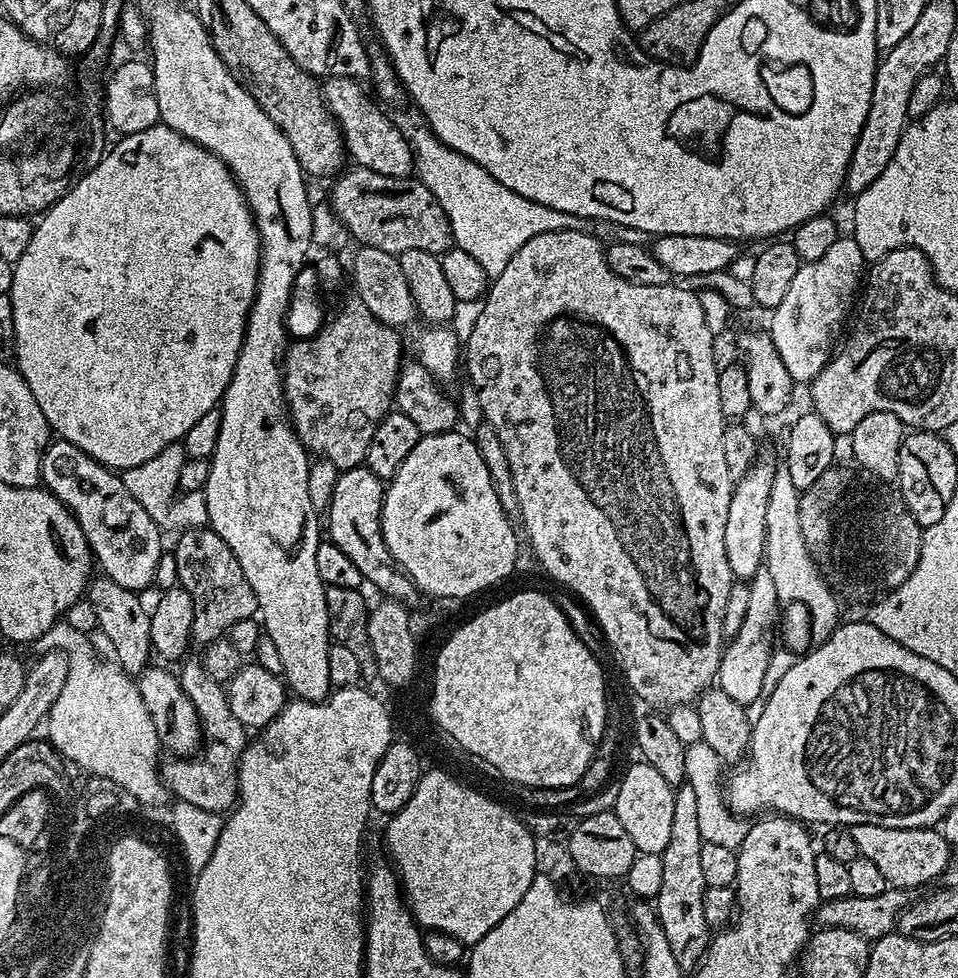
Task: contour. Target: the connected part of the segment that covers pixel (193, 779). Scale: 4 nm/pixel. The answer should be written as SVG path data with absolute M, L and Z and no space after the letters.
M184 668L179 670L178 677L182 690L189 695L190 701L197 708L203 745L198 754L191 758L165 759L159 767L160 778L164 781L165 789L171 795L172 792L176 795L174 797L177 801L219 814L231 813L236 807L240 790L238 765L240 756L244 753L246 730L230 710L225 685L214 682L214 678L210 678L210 674L203 670L191 672L190 669Z

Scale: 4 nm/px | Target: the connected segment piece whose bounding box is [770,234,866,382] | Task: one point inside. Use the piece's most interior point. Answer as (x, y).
(804, 325)

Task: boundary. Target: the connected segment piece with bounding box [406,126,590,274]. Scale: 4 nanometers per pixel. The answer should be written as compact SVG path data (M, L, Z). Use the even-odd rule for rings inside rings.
M421 126L421 128L407 129L406 135L408 143L412 145L415 175L426 186L426 190L430 190L430 194L434 194L434 198L438 198L442 210L446 210L446 218L450 218L450 230L455 247L466 250L466 254L472 255L482 265L482 270L486 270L489 274L506 270L506 262L510 262L514 253L522 246L526 246L526 242L530 242L530 238L534 238L538 234L546 234L550 230L589 231L589 221L582 216L566 214L562 210L554 210L550 206L530 202L530 198L522 198L522 194L514 194L514 190L506 190L506 186L502 186L502 182L498 182L498 178L494 178L486 170L482 170L482 166L478 166L478 162L458 154L458 150L442 143L432 133L431 128Z

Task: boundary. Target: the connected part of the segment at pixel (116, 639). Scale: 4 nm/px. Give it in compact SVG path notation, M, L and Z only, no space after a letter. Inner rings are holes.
M101 575L89 583L86 599L93 604L99 624L98 632L108 639L108 644L116 655L113 656L115 663L119 664L123 672L136 678L149 666L154 656L150 638L150 612L146 604L144 608L143 602L140 601L141 597L137 593L118 586L118 582L114 582L106 575Z

